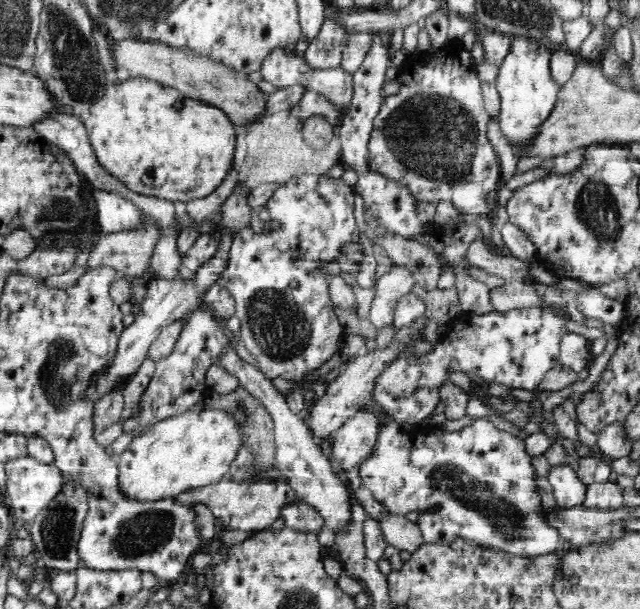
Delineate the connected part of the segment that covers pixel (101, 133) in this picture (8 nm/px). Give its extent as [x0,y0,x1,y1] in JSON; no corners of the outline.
[83,77,238,206]

